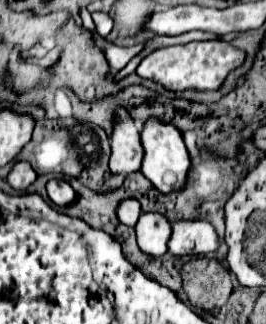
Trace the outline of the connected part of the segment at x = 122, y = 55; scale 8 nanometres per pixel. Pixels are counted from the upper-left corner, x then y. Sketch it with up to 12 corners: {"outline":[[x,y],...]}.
{"outline":[[95,40],[103,48],[113,72],[125,68],[125,64],[143,48],[135,44],[131,48],[115,46]]}

